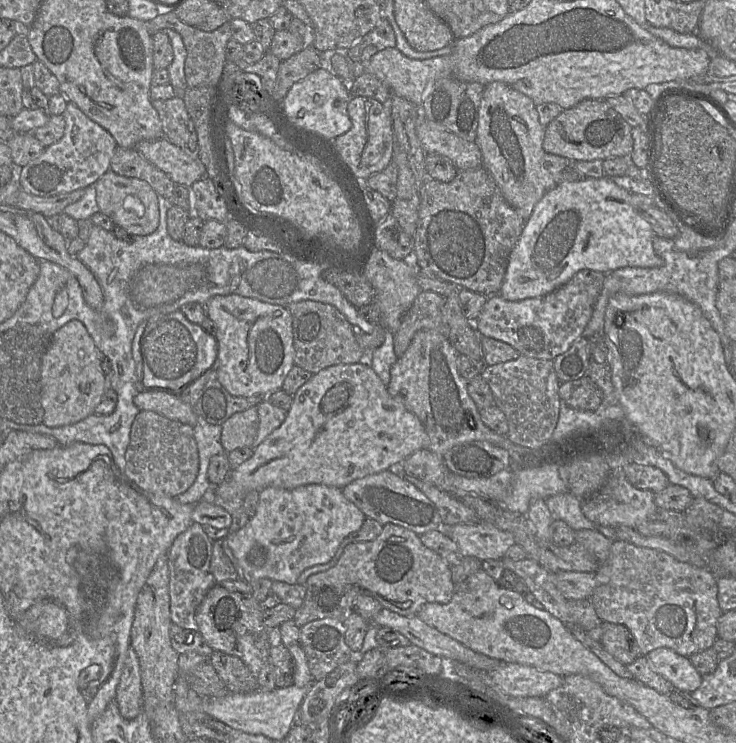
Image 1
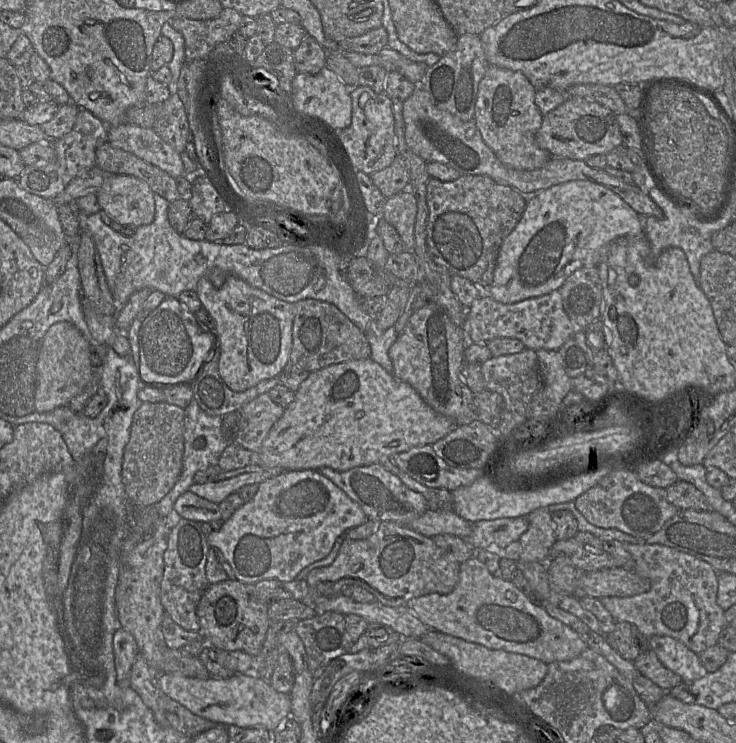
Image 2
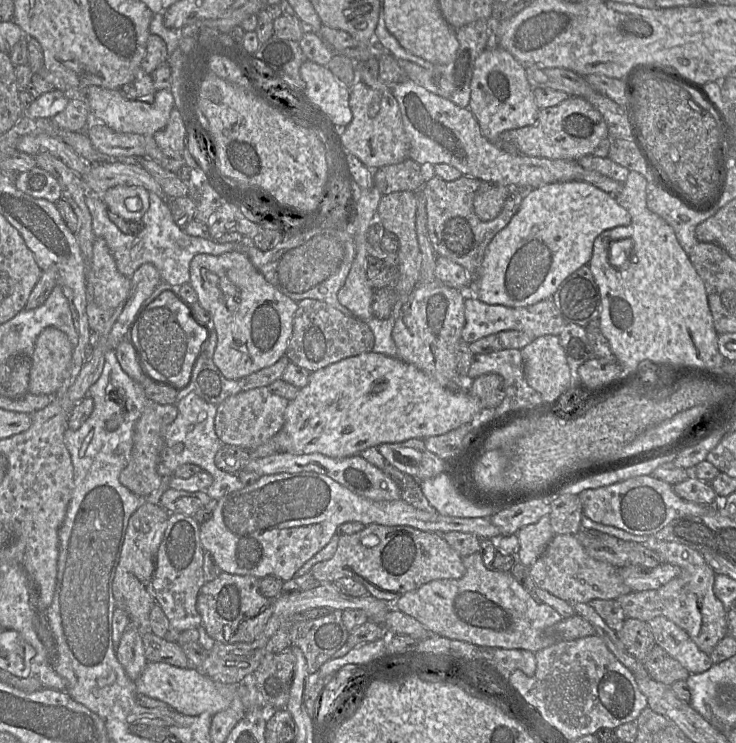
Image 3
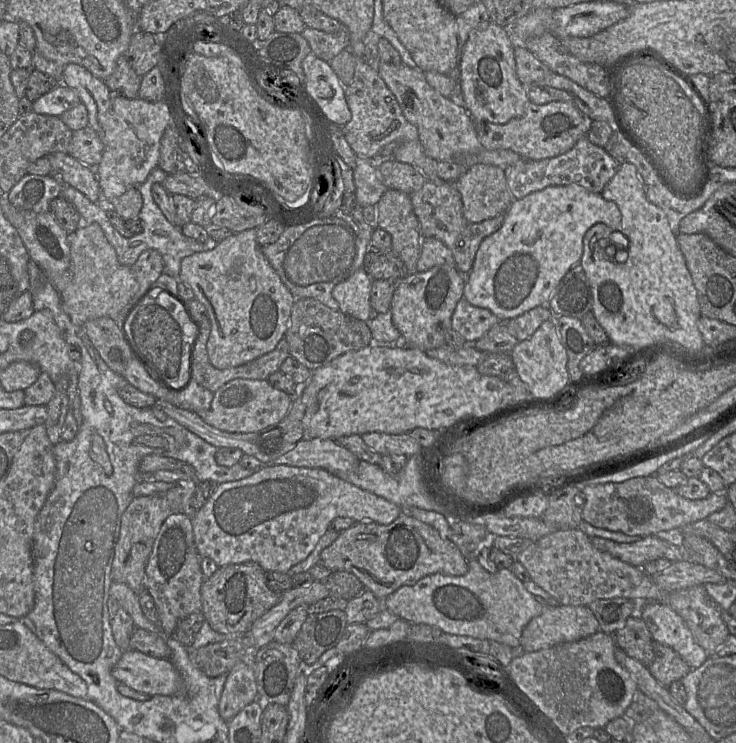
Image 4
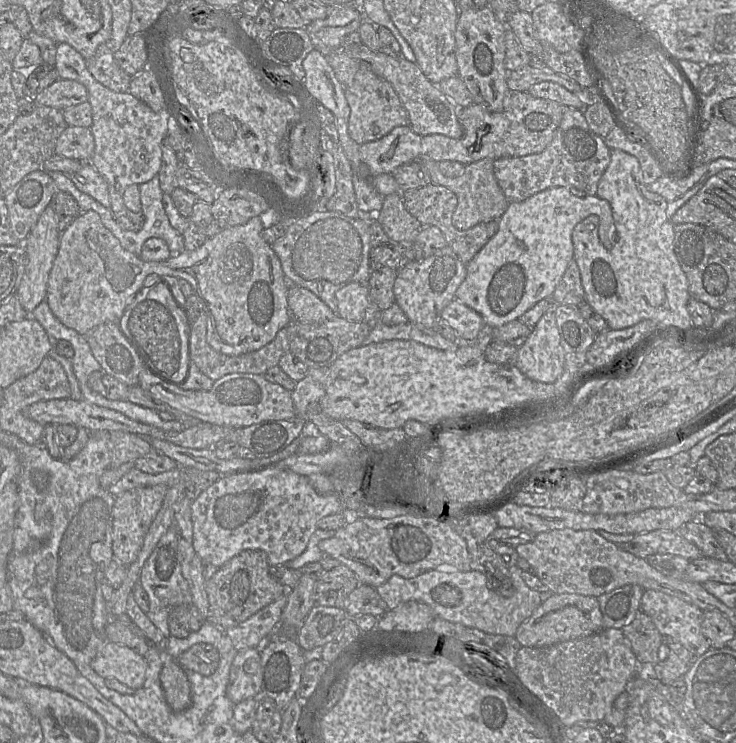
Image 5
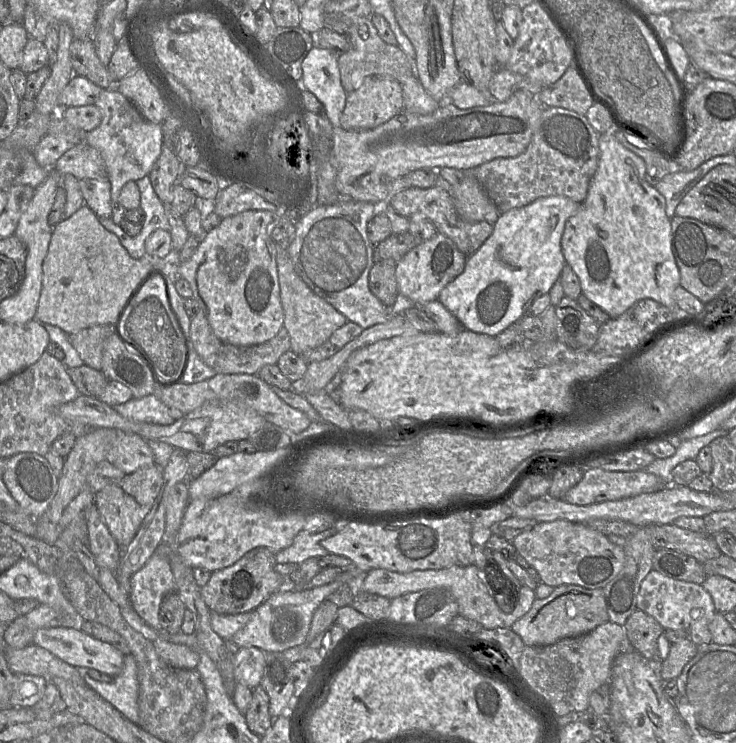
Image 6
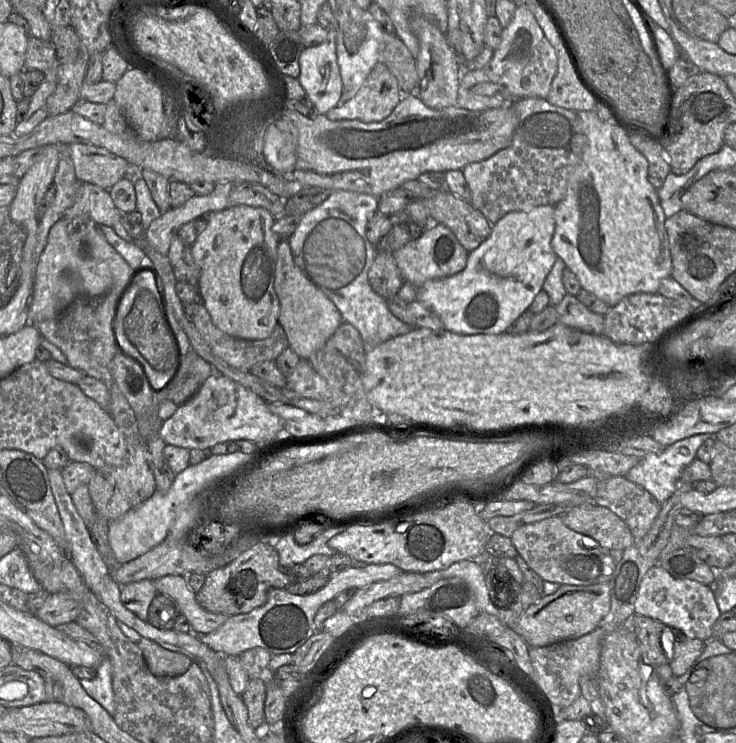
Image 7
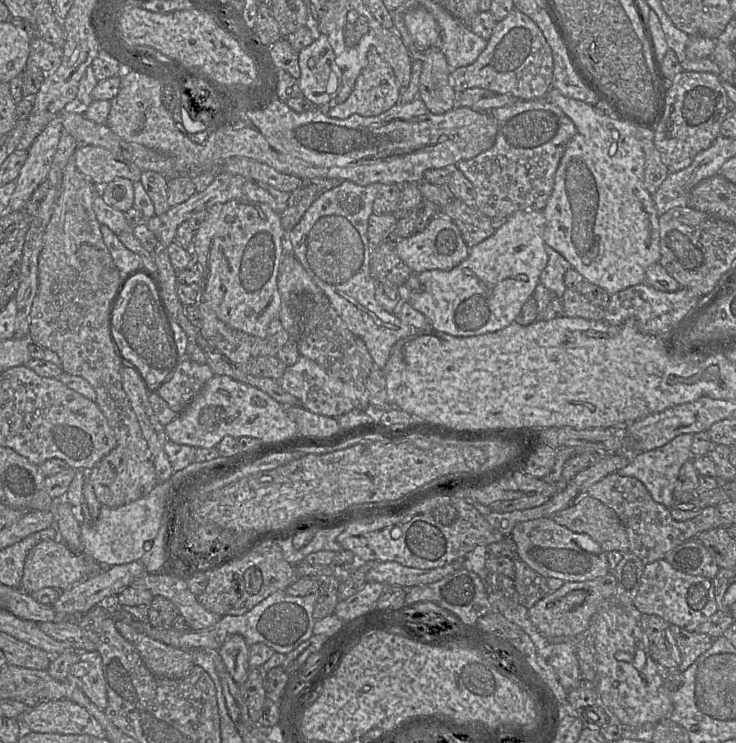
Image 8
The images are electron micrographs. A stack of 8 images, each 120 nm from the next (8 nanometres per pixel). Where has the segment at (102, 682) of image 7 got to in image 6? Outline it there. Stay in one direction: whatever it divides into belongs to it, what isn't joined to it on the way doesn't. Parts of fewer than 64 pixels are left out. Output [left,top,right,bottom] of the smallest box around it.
[82,655,139,725]

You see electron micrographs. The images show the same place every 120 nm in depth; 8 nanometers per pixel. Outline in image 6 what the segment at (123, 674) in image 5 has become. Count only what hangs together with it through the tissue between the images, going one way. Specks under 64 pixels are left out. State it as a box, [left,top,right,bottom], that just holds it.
[32,626,124,677]

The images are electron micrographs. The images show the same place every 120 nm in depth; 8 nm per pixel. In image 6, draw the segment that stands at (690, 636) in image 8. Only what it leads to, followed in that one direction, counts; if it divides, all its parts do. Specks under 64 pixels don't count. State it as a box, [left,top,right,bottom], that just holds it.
[661,630,698,680]

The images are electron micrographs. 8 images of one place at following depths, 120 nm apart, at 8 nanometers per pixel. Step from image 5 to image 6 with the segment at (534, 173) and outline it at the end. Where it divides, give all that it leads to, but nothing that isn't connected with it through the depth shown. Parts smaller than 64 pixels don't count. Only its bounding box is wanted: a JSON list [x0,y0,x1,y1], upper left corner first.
[465,107,600,213]

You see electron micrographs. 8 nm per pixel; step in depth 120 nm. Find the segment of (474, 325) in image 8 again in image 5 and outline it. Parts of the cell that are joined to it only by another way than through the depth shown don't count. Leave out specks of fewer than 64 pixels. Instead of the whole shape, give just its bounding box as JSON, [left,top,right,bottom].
[455,187,617,329]

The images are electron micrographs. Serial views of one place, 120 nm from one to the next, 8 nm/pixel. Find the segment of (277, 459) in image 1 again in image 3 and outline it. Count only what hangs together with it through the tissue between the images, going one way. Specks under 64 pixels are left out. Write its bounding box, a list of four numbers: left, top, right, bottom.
[273,351,481,458]

